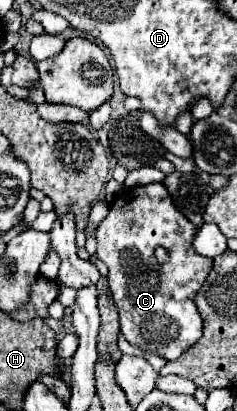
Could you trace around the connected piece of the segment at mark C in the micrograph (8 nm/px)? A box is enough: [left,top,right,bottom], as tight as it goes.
[96,183,212,361]

